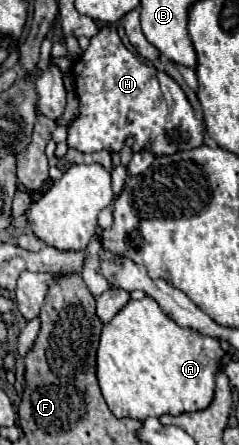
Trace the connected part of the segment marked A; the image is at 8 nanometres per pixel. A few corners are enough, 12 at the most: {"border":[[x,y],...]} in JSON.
{"border":[[152,297],[104,325],[96,355],[116,417],[212,403],[220,343]]}

